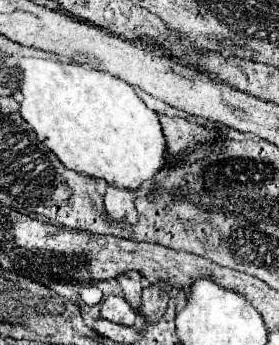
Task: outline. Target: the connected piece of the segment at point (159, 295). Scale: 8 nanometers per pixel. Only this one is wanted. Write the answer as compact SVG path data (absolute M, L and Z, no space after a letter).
M154 282L142 290L142 316L146 322L156 322L166 312L168 304L168 288L164 282Z

